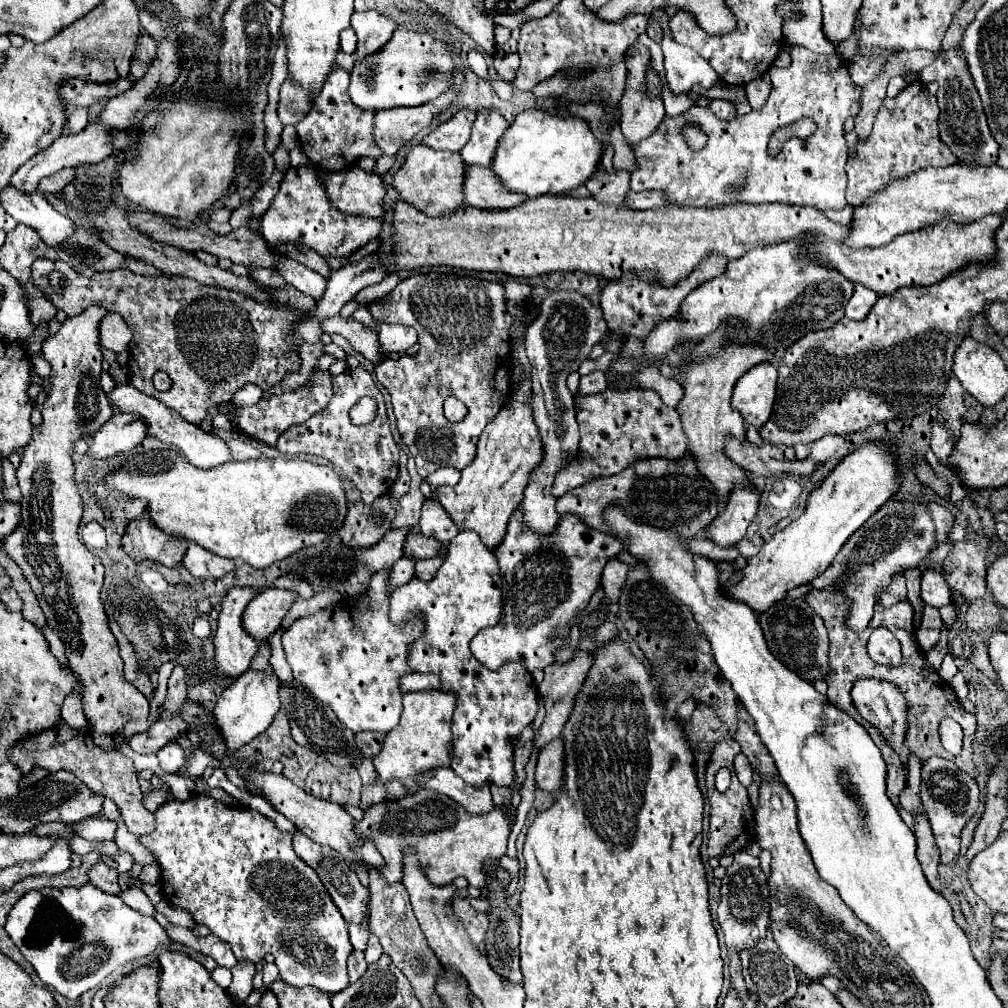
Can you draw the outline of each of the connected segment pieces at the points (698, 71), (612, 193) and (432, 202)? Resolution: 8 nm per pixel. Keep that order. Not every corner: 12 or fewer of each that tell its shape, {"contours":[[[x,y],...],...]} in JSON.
{"contours":[[[663,26],[667,82],[673,94],[713,86],[719,74]],[[597,170],[569,196],[621,206],[629,190],[627,170]],[[413,146],[393,178],[427,216],[465,206],[467,164],[455,152]]]}

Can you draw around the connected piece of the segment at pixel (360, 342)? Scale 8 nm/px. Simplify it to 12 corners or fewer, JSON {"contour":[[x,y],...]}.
{"contour":[[341,314],[319,322],[327,334],[341,334],[351,348],[379,362],[379,338],[355,318]]}

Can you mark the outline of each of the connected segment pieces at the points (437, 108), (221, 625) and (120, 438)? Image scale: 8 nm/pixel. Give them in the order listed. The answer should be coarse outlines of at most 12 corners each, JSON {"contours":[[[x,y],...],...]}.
{"contours":[[[455,94],[375,116],[375,140],[397,154],[431,118],[453,106]],[[231,588],[223,598],[213,636],[221,676],[249,668],[257,642],[241,622],[257,594]],[[113,414],[91,438],[89,456],[113,458],[145,438],[143,420]]]}

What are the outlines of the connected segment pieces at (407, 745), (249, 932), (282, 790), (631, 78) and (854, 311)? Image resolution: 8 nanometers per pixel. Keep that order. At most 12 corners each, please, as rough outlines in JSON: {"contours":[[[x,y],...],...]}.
{"contours":[[[407,692],[373,758],[383,780],[451,764],[455,692]],[[195,794],[141,836],[237,960],[349,986],[347,922],[293,834]],[[255,772],[261,796],[313,842],[371,868],[383,856],[359,844],[355,820],[285,776]],[[627,50],[625,92],[619,102],[627,144],[651,136],[665,116],[649,96],[645,74],[651,52]],[[857,284],[845,306],[845,316],[863,320],[875,300],[875,292]]]}

